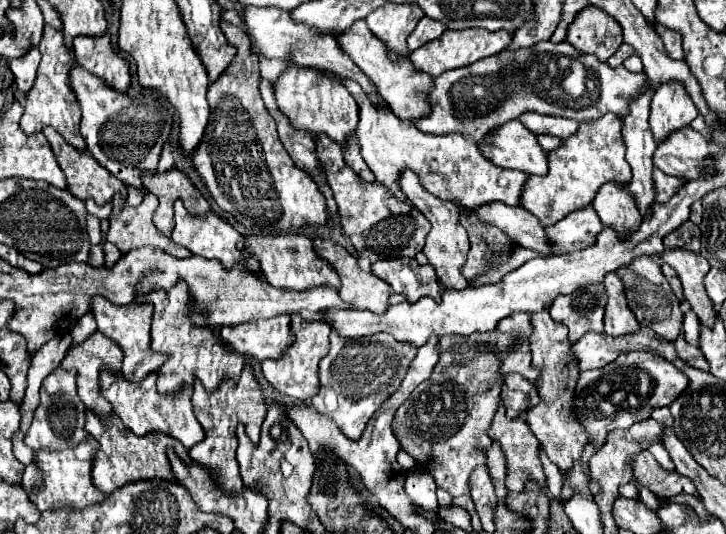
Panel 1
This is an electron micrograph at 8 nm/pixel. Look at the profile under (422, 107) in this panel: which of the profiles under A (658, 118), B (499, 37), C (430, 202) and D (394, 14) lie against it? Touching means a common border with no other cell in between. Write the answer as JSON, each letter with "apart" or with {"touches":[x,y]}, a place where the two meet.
{"A":"apart","B":{"touches":[417,69]},"C":"apart","D":{"touches":[379,39]}}

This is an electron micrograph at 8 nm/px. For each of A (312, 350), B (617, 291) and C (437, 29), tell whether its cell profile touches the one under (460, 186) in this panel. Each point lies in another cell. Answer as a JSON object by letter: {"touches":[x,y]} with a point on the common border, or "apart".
{"A":"apart","B":"apart","C":"apart"}

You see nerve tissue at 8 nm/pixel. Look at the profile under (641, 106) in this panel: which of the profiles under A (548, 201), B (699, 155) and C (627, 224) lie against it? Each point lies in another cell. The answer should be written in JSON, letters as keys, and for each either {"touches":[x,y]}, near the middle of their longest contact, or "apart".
{"A":{"touches":[624,153]},"B":{"touches":[653,155]},"C":{"touches":[634,202]}}

